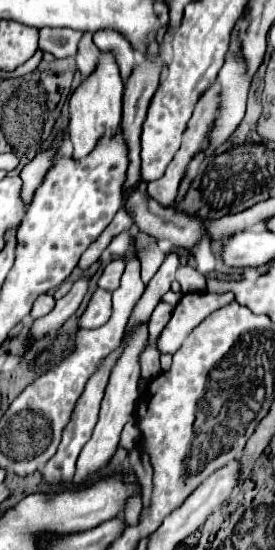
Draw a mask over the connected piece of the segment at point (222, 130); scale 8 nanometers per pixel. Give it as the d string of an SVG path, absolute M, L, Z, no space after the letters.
M242 19L236 23L232 31L230 51L218 75L218 83L222 85L222 109L220 109L216 127L212 131L210 151L214 151L234 133L234 129L240 125L244 111L246 111L246 95L248 95L252 79L246 75L246 65L240 57L240 41L238 41L240 25L244 25Z

